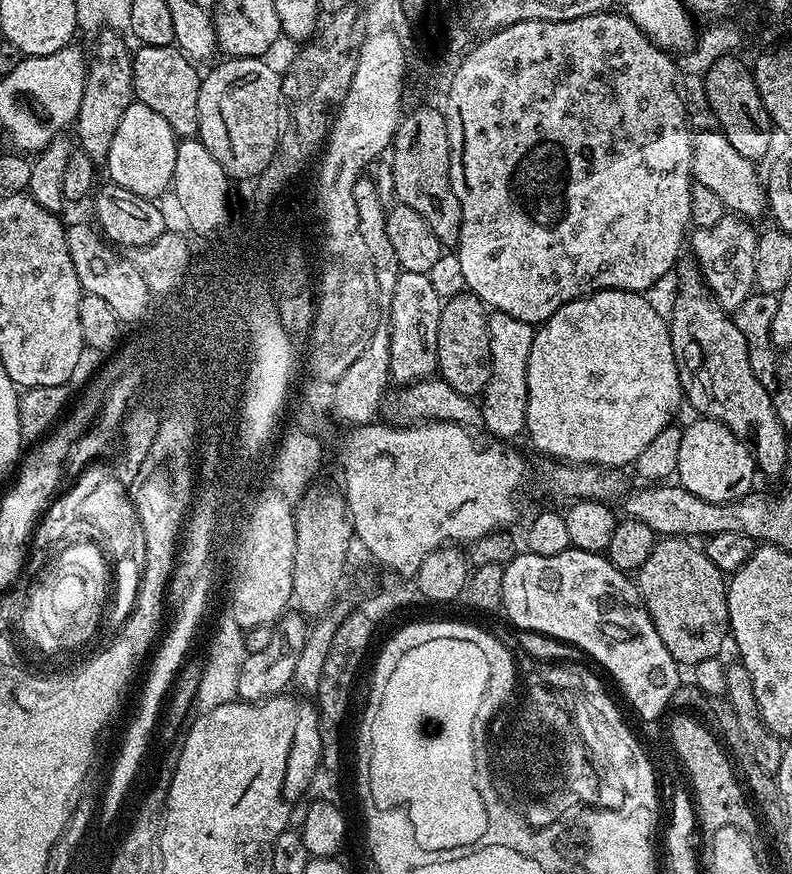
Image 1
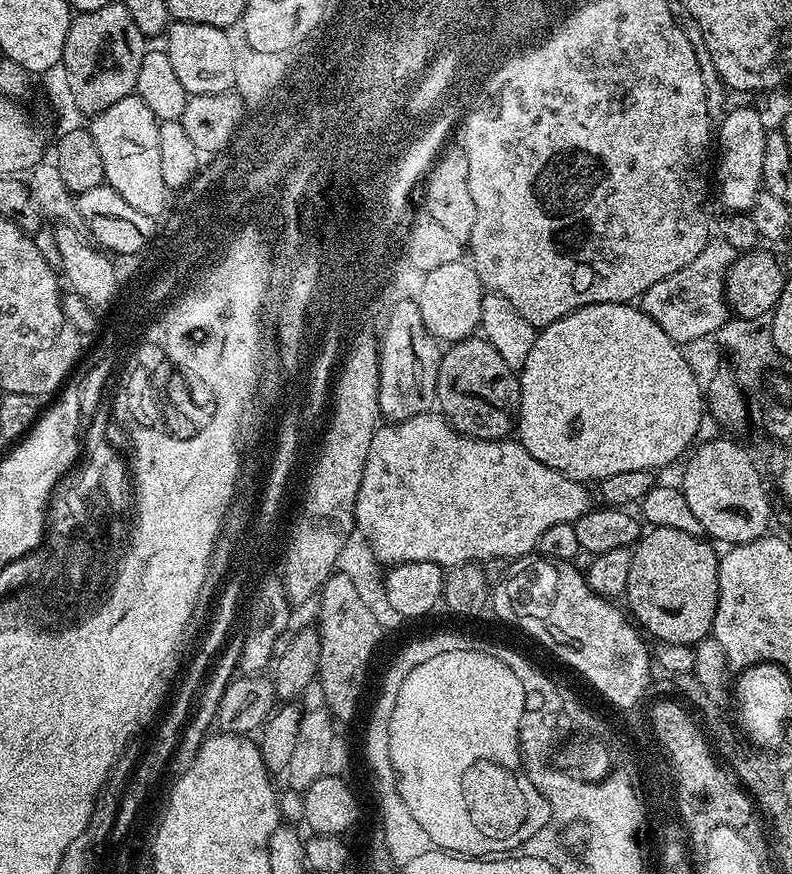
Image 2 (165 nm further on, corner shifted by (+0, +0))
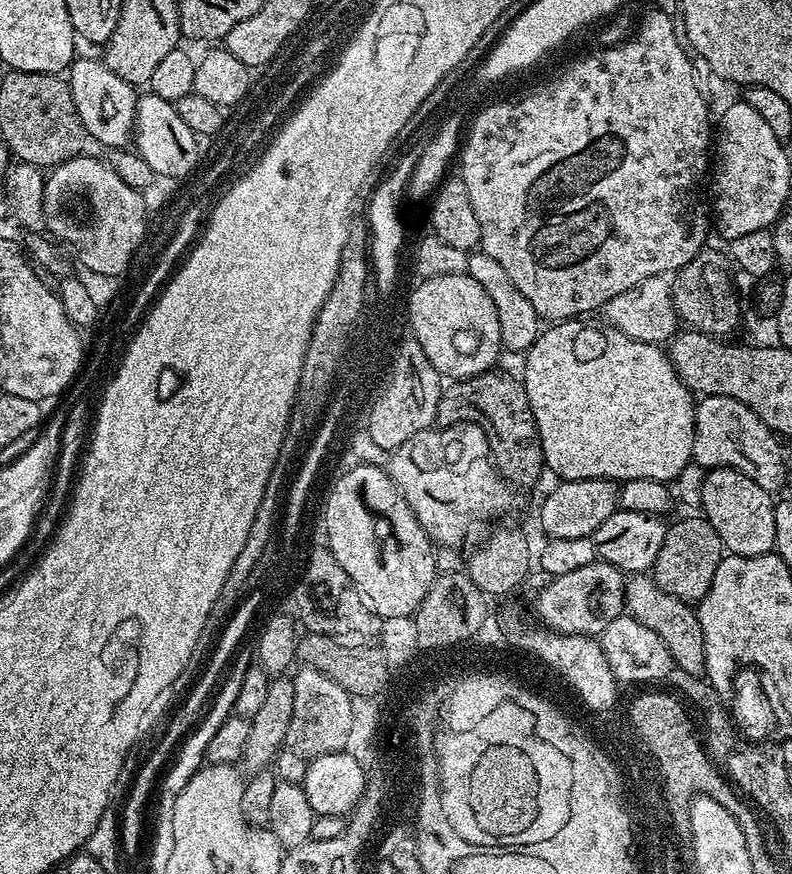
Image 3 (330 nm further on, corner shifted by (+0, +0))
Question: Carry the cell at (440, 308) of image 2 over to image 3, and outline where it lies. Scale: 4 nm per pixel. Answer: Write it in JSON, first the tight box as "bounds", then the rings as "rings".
{"bounds":[406,272,502,382],"rings":[[[467,272],[442,274],[438,278],[420,280],[417,285],[406,298],[412,302],[411,318],[425,346],[426,357],[432,357],[434,370],[452,382],[493,371],[497,367],[496,359],[502,353],[502,345],[498,310],[494,310],[490,294],[486,294],[486,290],[482,290]]]}

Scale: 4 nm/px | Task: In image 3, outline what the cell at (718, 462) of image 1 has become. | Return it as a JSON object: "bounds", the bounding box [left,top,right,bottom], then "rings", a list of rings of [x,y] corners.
{"bounds":[700,468,776,556],"rings":[[[714,468],[703,473],[704,481],[700,484],[700,504],[705,520],[714,526],[718,538],[722,538],[725,549],[733,556],[761,556],[773,551],[776,546],[776,531],[774,530],[774,510],[776,505],[773,497],[758,482],[746,478],[733,468]]]}

